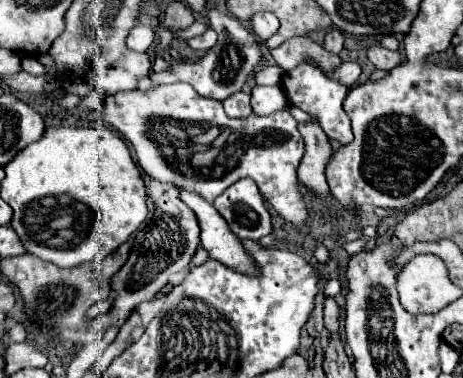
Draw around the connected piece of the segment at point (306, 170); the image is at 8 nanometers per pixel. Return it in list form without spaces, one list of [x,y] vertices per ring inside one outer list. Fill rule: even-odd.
[[[313,120],[309,124],[299,124],[301,134],[305,138],[305,158],[301,160],[299,166],[299,180],[323,202],[331,204],[333,196],[327,186],[325,178],[325,168],[327,162],[333,156],[333,146],[329,144],[329,138],[321,130],[319,122]]]

